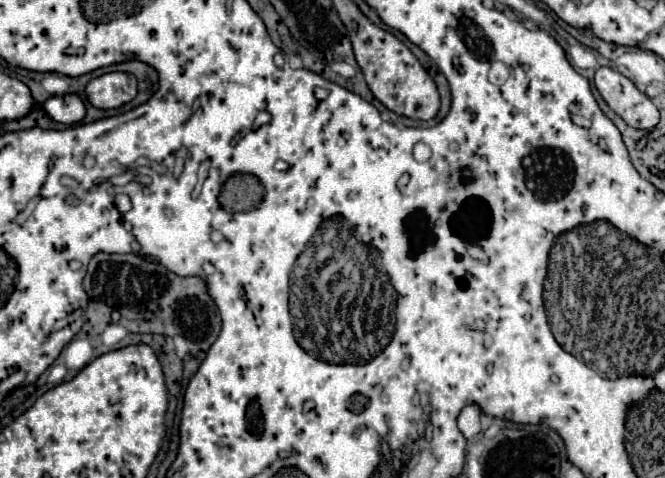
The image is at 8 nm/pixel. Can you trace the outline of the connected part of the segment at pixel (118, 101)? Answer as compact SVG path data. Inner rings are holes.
M106 73L86 85L88 101L98 109L114 109L132 101L138 93L138 83L132 73Z

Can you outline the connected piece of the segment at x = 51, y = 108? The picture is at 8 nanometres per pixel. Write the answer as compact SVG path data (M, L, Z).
M68 93L68 95L60 95L60 97L50 97L44 103L46 113L64 125L74 125L80 123L86 115L86 107L84 101L76 95L76 93Z

